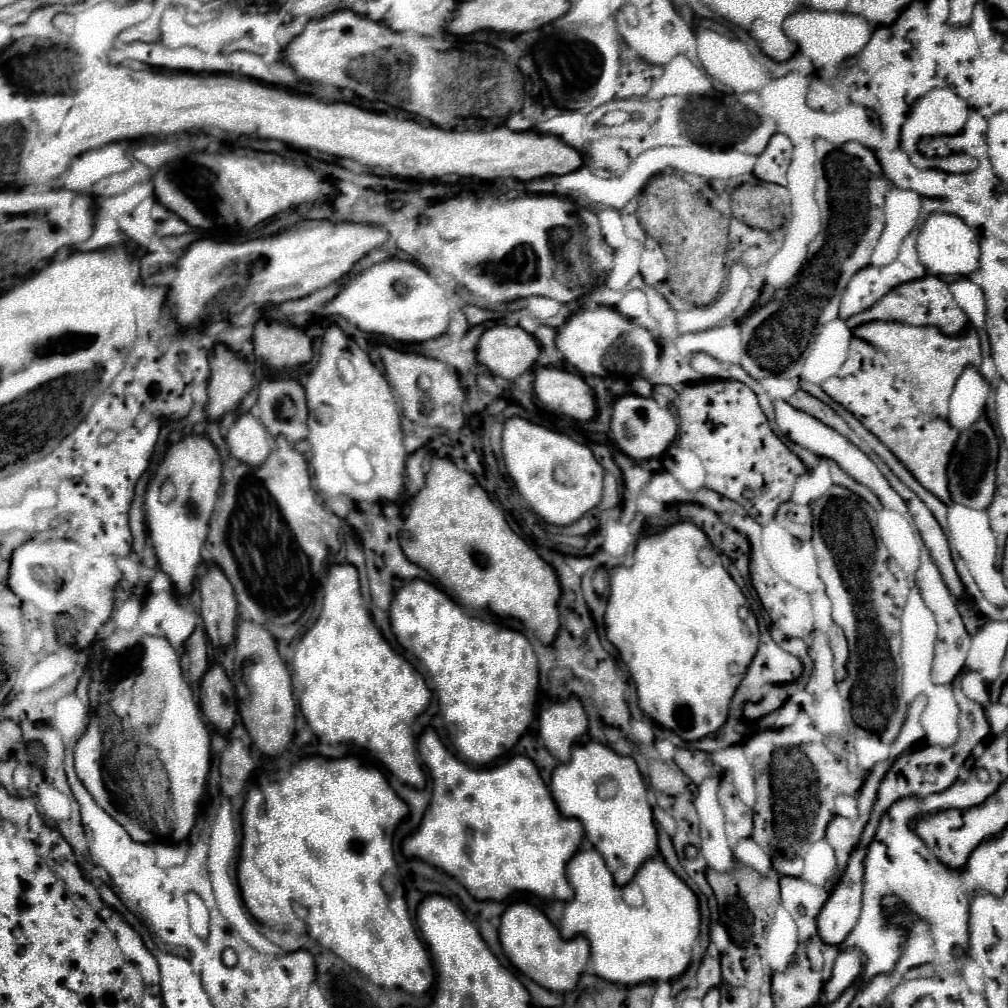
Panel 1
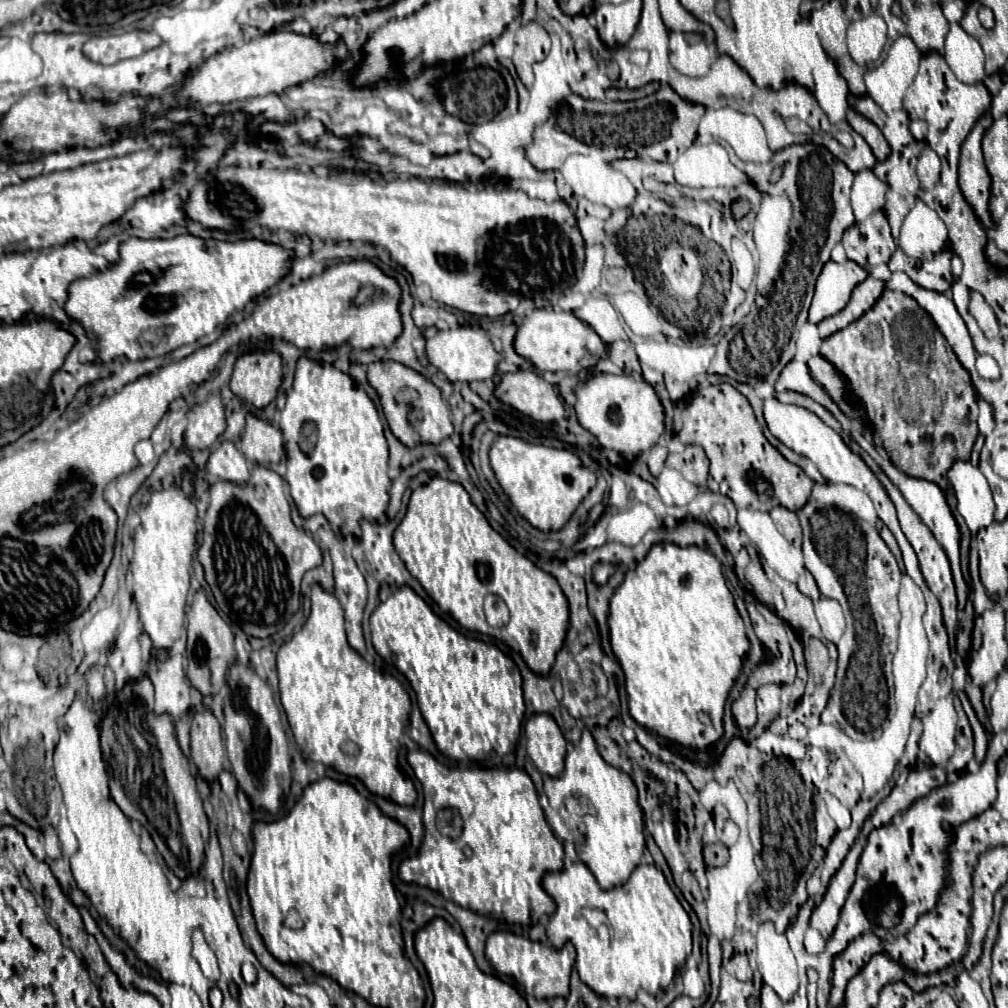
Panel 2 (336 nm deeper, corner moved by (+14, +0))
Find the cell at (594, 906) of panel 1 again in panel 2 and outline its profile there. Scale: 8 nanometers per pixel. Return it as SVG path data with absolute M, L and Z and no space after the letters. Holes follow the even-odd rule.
M574 862L570 868L560 872L548 872L542 878L544 890L554 898L556 912L550 916L546 926L546 934L554 948L564 946L564 942L572 942L576 948L576 970L580 980L588 984L598 996L604 998L620 998L628 996L636 998L636 992L644 988L650 994L662 992L668 984L672 984L676 970L686 962L692 952L692 922L688 912L678 902L676 894L668 886L664 874L654 864L636 866L634 874L628 880L628 886L618 886L612 890L602 890L594 878L594 874L582 864Z

